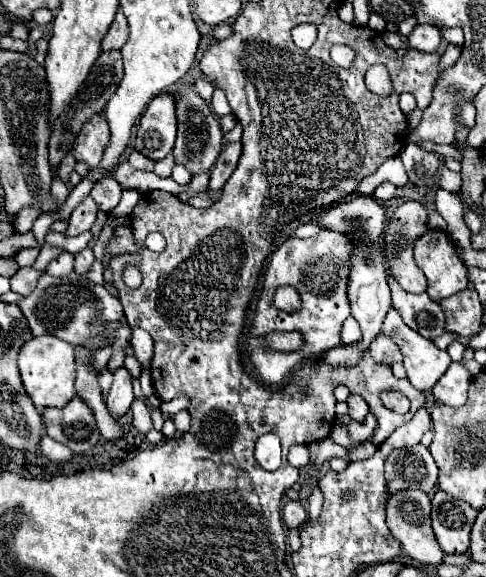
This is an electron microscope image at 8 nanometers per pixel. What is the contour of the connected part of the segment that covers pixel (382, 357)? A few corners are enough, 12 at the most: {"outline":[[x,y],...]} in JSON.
{"outline":[[381,334],[371,342],[375,362],[401,360],[397,344]]}

